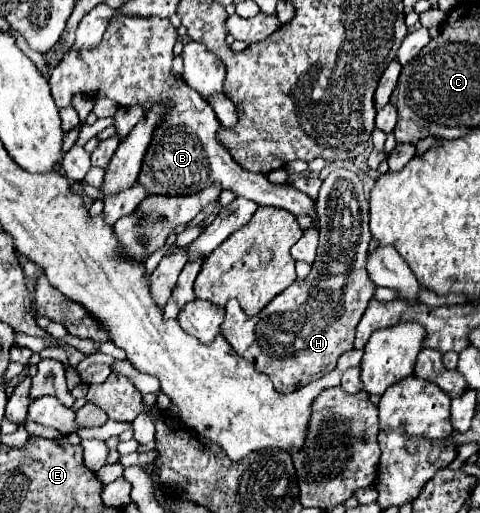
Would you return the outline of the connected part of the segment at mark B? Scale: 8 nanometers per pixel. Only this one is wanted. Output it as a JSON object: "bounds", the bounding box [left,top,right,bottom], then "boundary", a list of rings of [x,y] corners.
{"bounds":[50,16,318,228],"boundary":[[[123,16],[110,22],[96,50],[82,50],[80,54],[70,50],[52,70],[50,88],[56,106],[66,108],[76,94],[110,98],[124,108],[142,106],[144,112],[152,110],[154,104],[166,106],[170,108],[170,114],[156,126],[138,176],[138,184],[144,186],[148,194],[188,196],[212,184],[220,184],[224,190],[232,190],[256,204],[284,208],[294,216],[310,216],[314,228],[318,228],[316,202],[310,196],[288,184],[276,186],[268,182],[264,174],[248,172],[232,158],[230,150],[218,142],[216,136],[222,124],[218,122],[212,106],[204,102],[204,98],[200,98],[200,94],[196,94],[182,76],[172,74],[176,41],[177,29],[169,19]]]}

